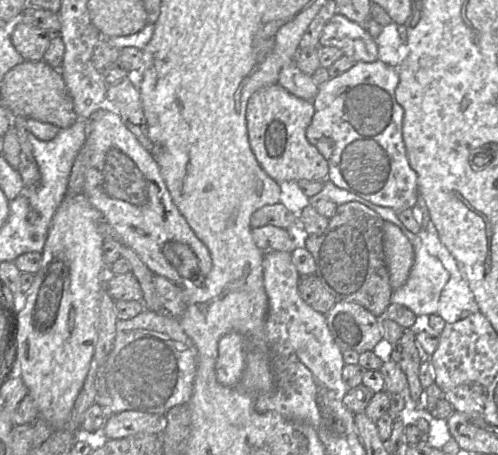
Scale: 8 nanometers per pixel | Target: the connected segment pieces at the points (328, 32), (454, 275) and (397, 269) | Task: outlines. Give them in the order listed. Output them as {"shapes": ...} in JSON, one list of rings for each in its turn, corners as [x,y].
{"shapes":[[[[338,13],[324,26],[319,44],[339,48],[344,56],[355,62],[378,60],[378,46],[374,38],[361,25]]],[[[449,272],[450,278],[443,288],[437,309],[437,315],[446,323],[454,323],[461,320],[461,312],[469,311],[469,315],[478,312],[478,304],[469,284],[462,272]]],[[[384,220],[384,253],[393,291],[400,288],[408,279],[414,264],[413,245],[401,230],[390,221]]]]}

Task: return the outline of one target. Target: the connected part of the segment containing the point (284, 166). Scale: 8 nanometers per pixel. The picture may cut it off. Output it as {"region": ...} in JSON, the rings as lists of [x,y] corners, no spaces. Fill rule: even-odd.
{"region":[[[279,83],[258,89],[248,100],[246,123],[250,147],[262,169],[279,184],[328,180],[328,162],[306,138],[314,112],[312,101],[291,94]]]}

